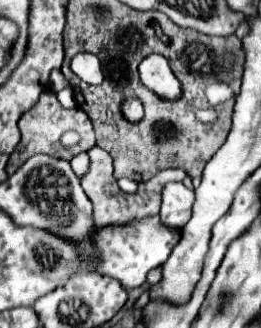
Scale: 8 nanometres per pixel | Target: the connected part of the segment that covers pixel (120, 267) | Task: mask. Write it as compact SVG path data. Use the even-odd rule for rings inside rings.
M148 217L122 227L114 225L106 229L96 229L96 237L98 237L94 239L98 243L96 247L100 247L100 253L102 253L100 273L118 279L126 289L134 289L144 285L150 269L166 263L174 245L180 241L180 231L164 227L160 223L160 217Z

